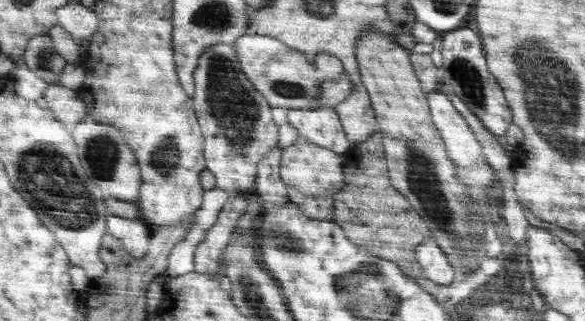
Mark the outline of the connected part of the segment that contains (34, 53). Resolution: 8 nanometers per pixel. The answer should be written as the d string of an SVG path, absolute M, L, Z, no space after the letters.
M47 33L35 36L30 41L26 54L29 69L51 86L58 85L65 67L69 65L69 61L63 59L57 50L53 36Z

